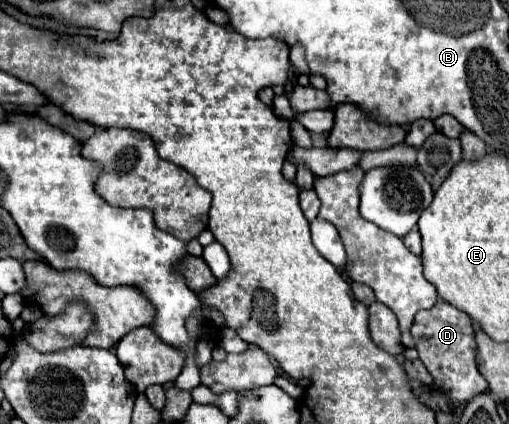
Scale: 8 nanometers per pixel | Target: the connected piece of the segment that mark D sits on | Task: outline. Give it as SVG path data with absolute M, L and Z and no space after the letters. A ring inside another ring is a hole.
M439 299L431 309L419 311L415 315L411 335L419 351L419 359L435 379L435 387L447 391L455 405L467 403L477 393L489 389L487 381L477 369L475 363L475 339L473 339L473 321L467 313L455 309L453 305Z

